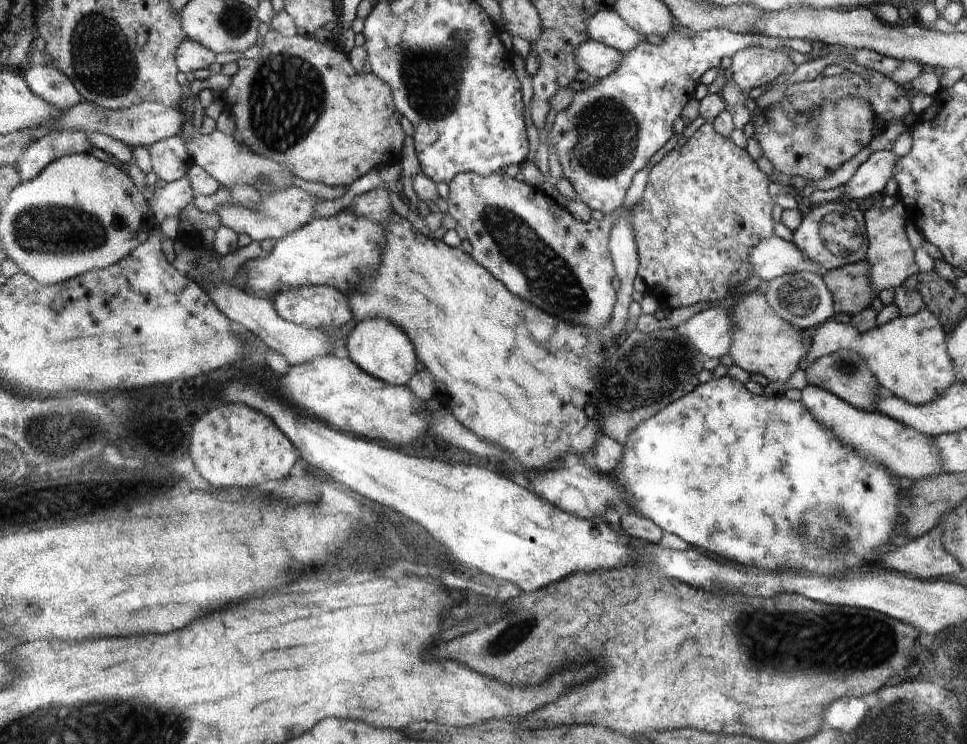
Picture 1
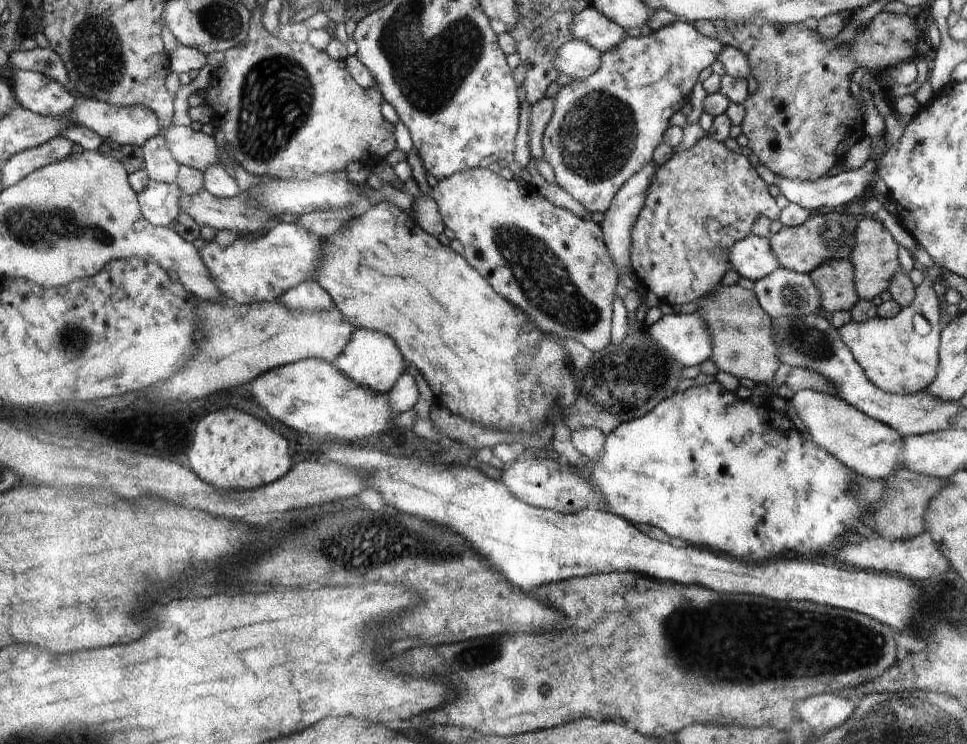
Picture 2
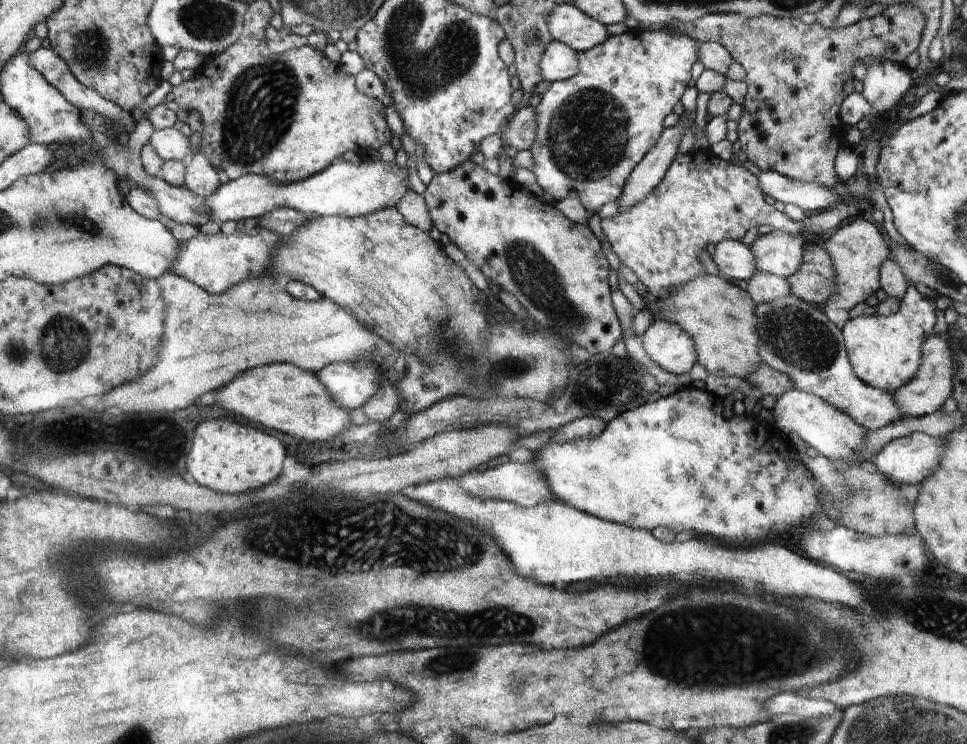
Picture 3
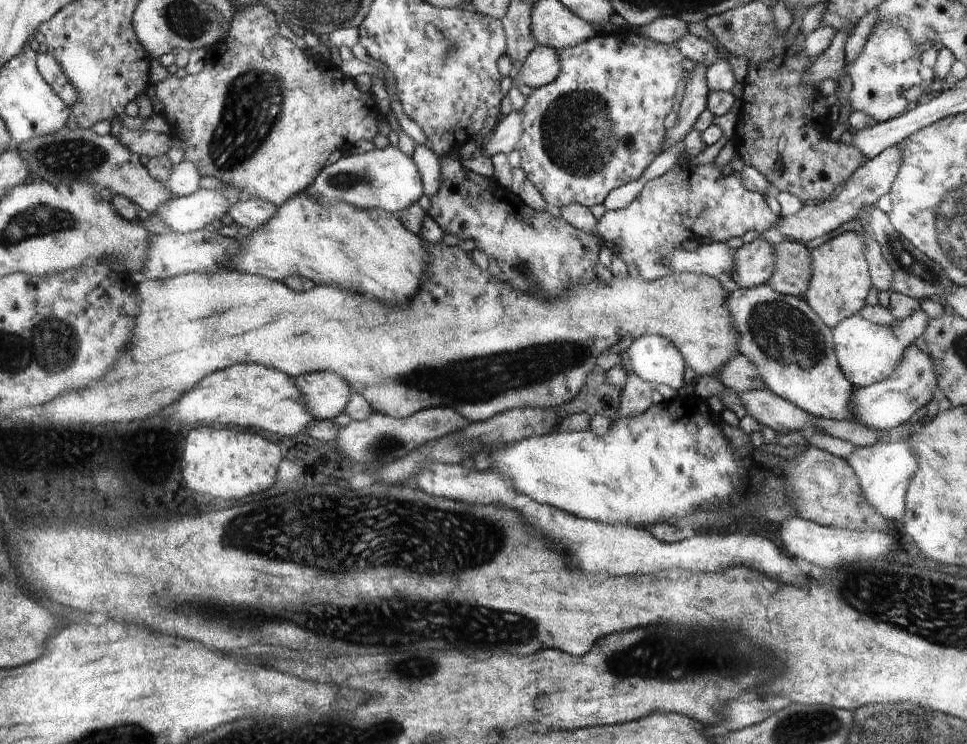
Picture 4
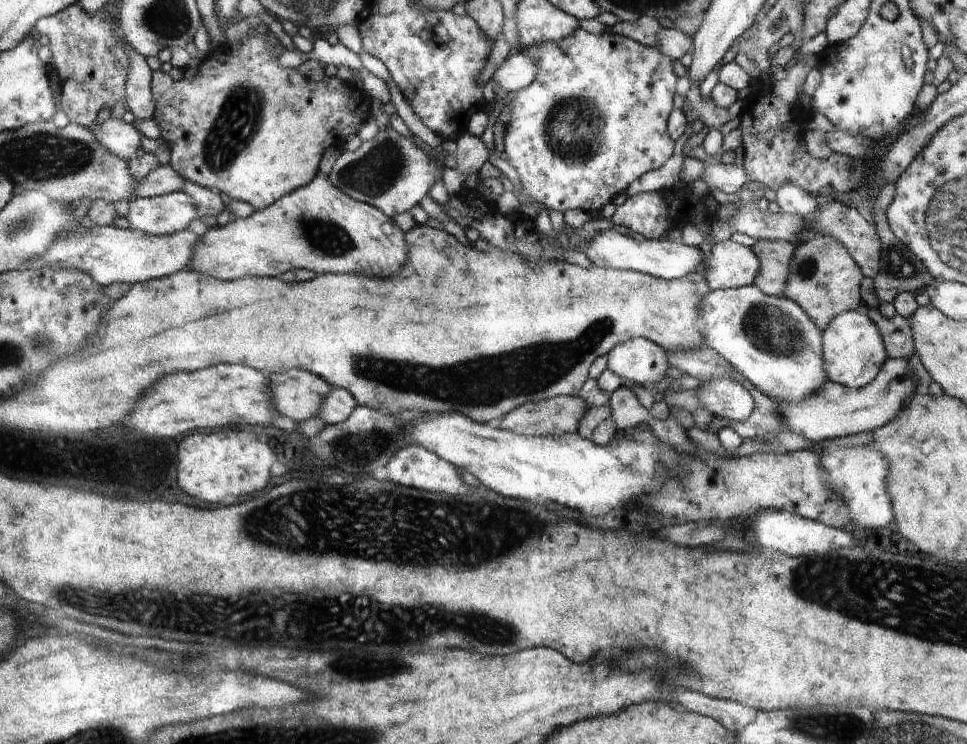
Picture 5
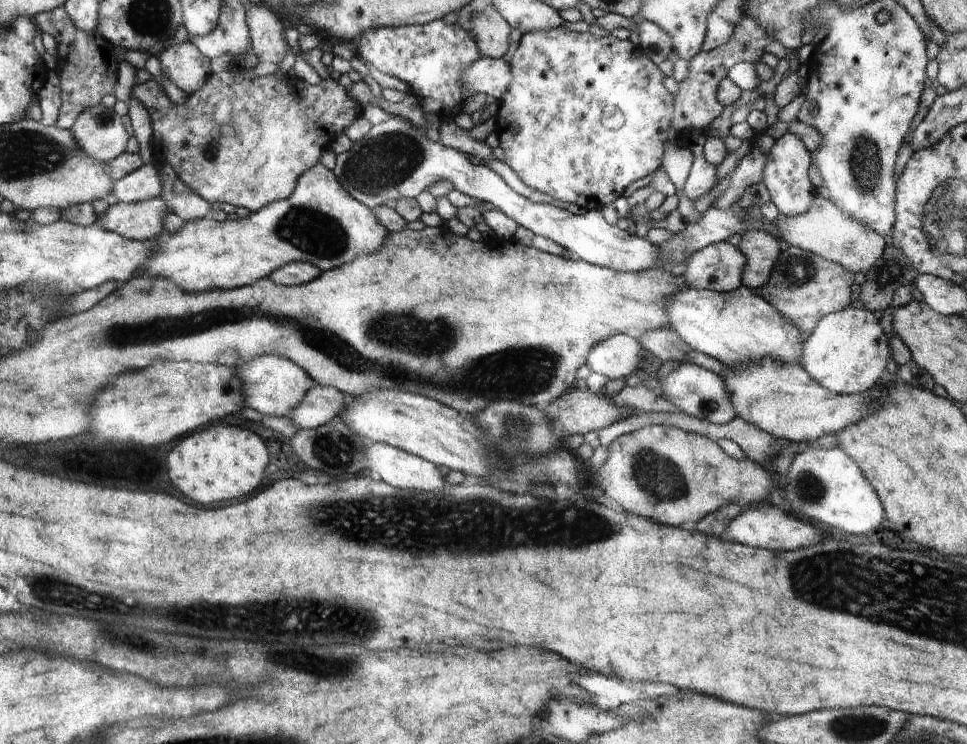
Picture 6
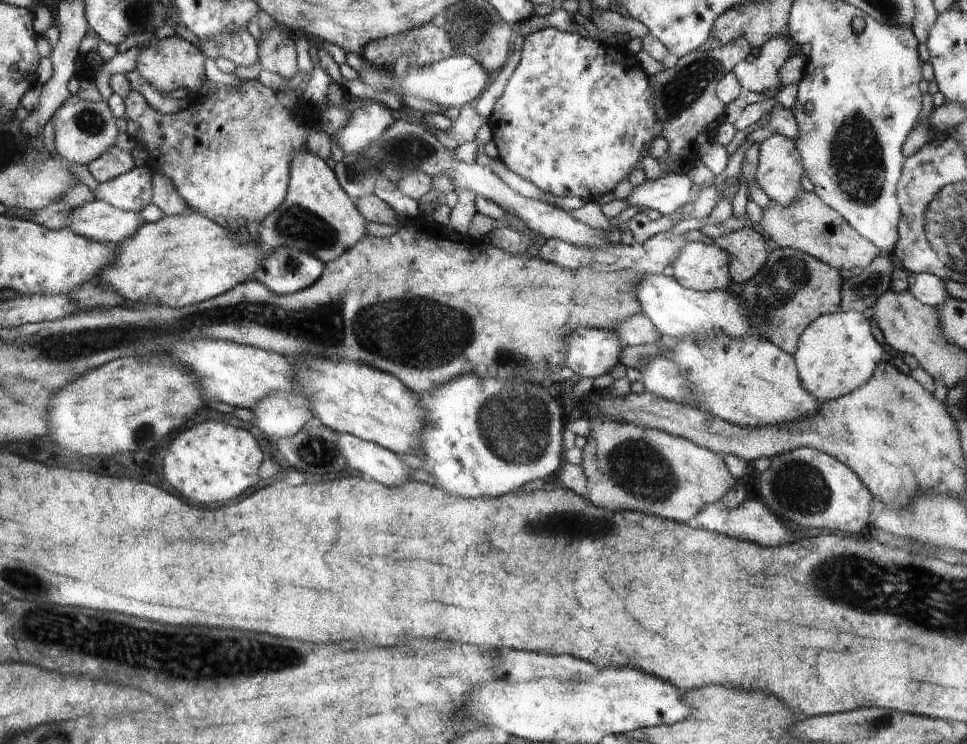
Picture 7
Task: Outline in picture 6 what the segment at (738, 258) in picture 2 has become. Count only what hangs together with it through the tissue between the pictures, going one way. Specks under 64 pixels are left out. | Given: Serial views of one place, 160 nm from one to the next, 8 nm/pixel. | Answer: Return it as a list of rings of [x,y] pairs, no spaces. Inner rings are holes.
[[[393,115],[387,121],[372,125],[362,140],[354,141],[348,151],[337,155],[333,169],[337,181],[358,202],[364,203],[374,211],[377,206],[394,206],[390,203],[395,203],[399,198],[415,199],[431,184],[447,180],[457,191],[482,203],[494,204],[520,226],[563,246],[574,259],[623,273],[656,267],[664,270],[671,268],[666,266],[665,256],[659,245],[650,243],[634,233],[630,234],[618,225],[610,225],[604,219],[601,210],[575,215],[567,209],[549,203],[535,203],[516,193],[488,166],[475,166],[466,158],[465,153],[429,140],[425,131],[400,115]]]

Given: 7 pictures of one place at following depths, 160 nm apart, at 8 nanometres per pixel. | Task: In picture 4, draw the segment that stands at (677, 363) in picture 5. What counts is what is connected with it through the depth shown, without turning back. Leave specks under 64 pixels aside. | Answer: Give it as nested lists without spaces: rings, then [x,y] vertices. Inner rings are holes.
[[[738,355],[718,374],[722,376],[724,386],[732,392],[757,391],[766,389],[764,381],[758,374],[758,369],[749,358]]]

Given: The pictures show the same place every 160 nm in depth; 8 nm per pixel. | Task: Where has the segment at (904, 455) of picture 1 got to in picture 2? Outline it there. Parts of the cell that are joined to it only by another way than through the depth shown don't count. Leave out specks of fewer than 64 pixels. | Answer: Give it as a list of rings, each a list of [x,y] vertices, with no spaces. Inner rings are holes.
[[[804,389],[795,392],[791,399],[792,406],[797,410],[813,441],[817,442],[818,446],[821,446],[830,454],[833,454],[856,475],[860,474],[866,478],[885,480],[894,471],[903,468],[903,436],[897,430],[894,430],[894,427],[875,421],[874,418],[861,413],[857,408],[836,395]]]

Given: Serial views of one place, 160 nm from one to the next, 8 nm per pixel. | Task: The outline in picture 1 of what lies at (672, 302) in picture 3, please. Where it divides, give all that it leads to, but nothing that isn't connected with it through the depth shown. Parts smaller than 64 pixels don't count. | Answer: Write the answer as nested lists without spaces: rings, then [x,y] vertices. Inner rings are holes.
[[[755,292],[746,294],[745,298],[732,308],[732,312],[735,314],[733,346],[730,352],[734,359],[733,364],[740,366],[740,368],[743,368],[750,374],[762,374],[762,376],[765,376],[770,381],[771,385],[778,382],[778,380],[780,382],[788,380],[800,368],[800,364],[807,355],[807,350],[811,345],[811,340],[805,341],[803,332],[798,327],[778,316],[770,304],[768,304],[764,294],[756,294]]]

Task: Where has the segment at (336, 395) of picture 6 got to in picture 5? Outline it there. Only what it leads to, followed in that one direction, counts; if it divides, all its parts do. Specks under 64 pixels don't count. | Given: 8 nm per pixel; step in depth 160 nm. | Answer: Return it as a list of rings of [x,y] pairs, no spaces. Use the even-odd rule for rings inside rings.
[[[333,387],[330,393],[326,394],[316,418],[322,419],[326,425],[342,423],[350,417],[356,406],[357,402],[348,390]]]

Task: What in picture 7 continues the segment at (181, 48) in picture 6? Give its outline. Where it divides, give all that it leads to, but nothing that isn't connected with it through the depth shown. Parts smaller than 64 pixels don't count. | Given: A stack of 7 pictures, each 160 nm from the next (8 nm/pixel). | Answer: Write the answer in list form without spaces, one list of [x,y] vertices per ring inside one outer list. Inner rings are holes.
[[[175,35],[173,37],[160,39],[154,41],[149,47],[143,49],[137,60],[138,72],[146,82],[156,88],[158,92],[170,92],[176,88],[186,88],[188,90],[188,98],[192,101],[196,98],[194,92],[200,90],[202,82],[204,82],[204,52],[198,50],[194,52],[194,46],[181,36]]]

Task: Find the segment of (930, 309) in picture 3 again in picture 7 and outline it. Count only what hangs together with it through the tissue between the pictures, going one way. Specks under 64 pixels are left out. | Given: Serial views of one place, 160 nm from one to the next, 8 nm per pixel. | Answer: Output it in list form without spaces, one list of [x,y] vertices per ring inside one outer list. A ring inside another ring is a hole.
[[[840,311],[815,318],[799,338],[795,365],[801,383],[809,393],[823,401],[836,400],[864,386],[878,363],[885,361],[885,351],[872,333],[871,319],[858,311]]]

